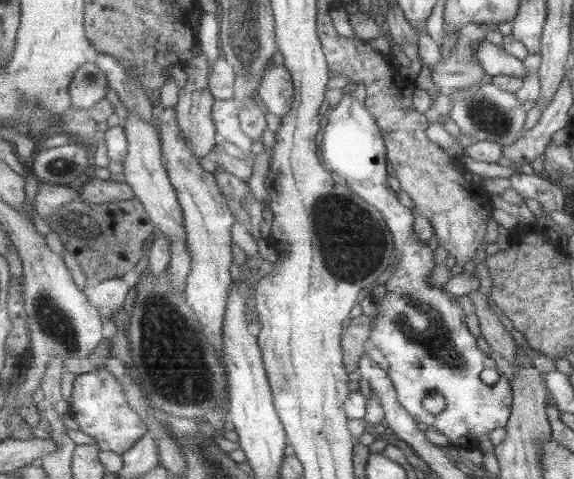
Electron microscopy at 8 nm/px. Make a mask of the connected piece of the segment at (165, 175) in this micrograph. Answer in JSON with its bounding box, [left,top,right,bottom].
[123,112,192,292]

